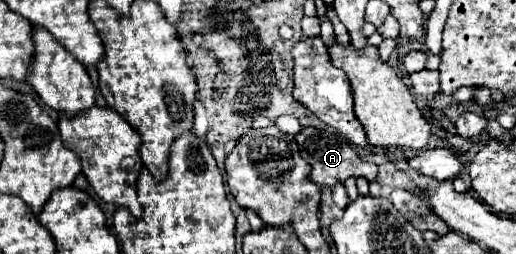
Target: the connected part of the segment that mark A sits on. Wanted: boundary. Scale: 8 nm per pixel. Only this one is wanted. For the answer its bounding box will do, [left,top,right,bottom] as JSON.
[296,127,378,187]

